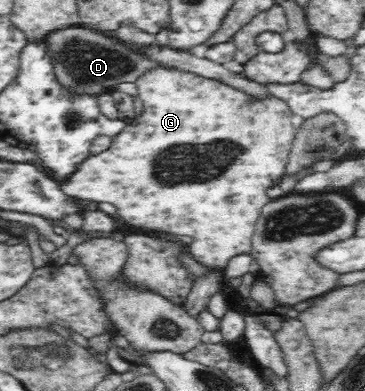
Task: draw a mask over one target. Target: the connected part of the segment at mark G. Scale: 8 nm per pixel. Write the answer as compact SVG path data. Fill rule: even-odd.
M157 65L149 67L143 74L134 80L137 86L137 96L141 98L144 109L135 117L136 121L127 121L125 128L117 137L113 138L110 147L80 162L77 170L72 175L63 179L61 190L69 196L81 198L81 200L93 200L93 202L109 202L117 207L119 214L125 222L132 226L145 228L145 230L157 230L169 232L179 236L191 236L192 243L190 253L197 262L200 262L209 269L225 270L227 262L237 256L237 254L252 254L251 236L255 230L255 222L261 209L270 201L266 190L279 182L283 174L288 154L295 138L296 128L293 126L293 114L290 106L280 98L273 95L255 97L255 95L245 93L244 90L229 85L229 83L205 78L198 74L183 72L174 68Z

